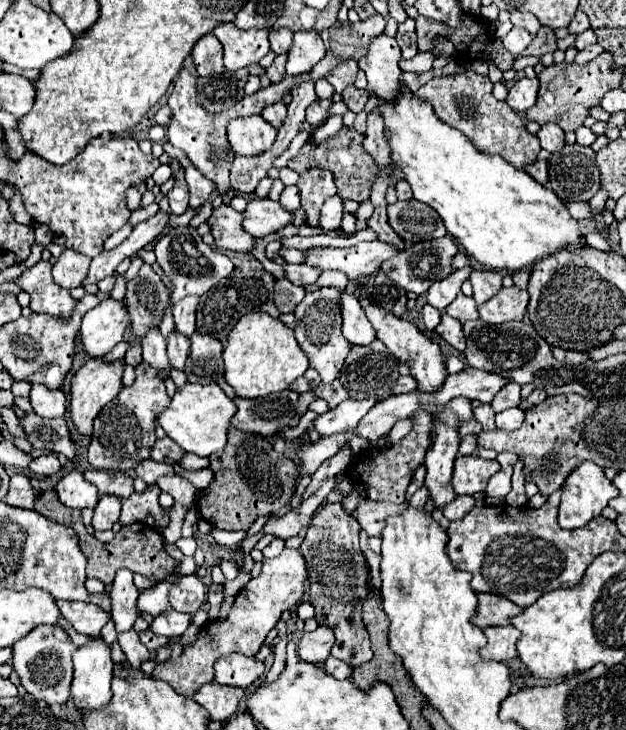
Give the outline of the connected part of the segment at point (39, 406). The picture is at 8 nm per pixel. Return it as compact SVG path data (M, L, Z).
M31 383L29 393L31 407L41 417L63 417L65 415L65 395L61 389L47 389L41 383Z

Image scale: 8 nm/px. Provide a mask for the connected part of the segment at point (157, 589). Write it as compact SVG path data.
M159 583L159 585L143 591L137 599L137 611L149 613L149 615L155 617L155 613L169 609L169 605L167 605L167 585L169 583Z

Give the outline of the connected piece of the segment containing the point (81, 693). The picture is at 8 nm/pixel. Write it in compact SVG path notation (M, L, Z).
M91 637L89 643L81 645L73 653L73 683L71 695L77 709L101 709L111 699L111 679L113 679L113 661L111 649L101 637Z

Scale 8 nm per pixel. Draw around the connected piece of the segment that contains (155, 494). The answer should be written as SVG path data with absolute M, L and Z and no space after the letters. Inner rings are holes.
M149 485L143 493L133 491L127 499L123 499L123 511L121 511L121 525L129 525L131 521L143 521L147 515L155 517L155 527L167 525L169 513L161 509L159 505L159 493L161 489L157 485Z

